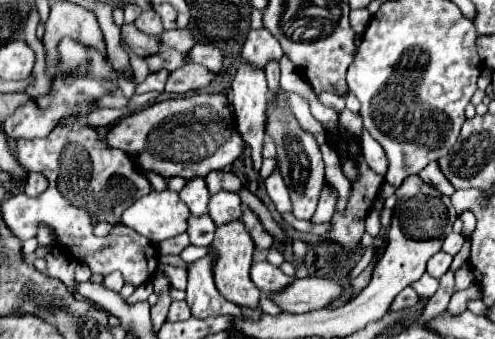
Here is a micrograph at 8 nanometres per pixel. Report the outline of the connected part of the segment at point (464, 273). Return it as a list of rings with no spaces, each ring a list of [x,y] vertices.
[[[462,266],[460,270],[456,270],[456,290],[466,290],[472,284],[474,284],[474,278],[472,278],[470,266]]]

